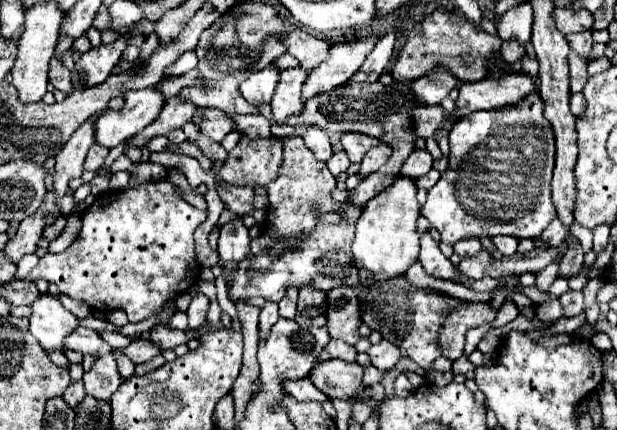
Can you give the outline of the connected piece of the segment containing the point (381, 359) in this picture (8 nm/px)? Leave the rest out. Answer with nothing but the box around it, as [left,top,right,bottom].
[368,341,402,371]

